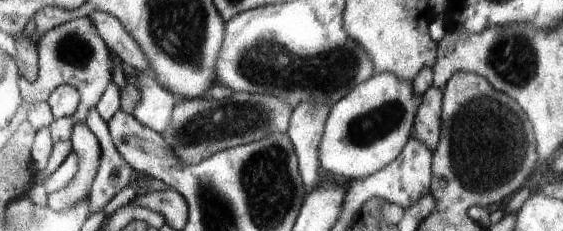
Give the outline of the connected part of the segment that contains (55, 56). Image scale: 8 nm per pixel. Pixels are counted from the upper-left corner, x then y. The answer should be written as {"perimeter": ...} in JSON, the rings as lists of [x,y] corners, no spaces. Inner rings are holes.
{"perimeter":[[[81,17],[73,19],[44,35],[40,42],[40,76],[35,81],[20,82],[24,102],[28,107],[49,103],[51,95],[61,85],[76,86],[82,94],[82,103],[74,117],[77,123],[87,123],[93,109],[107,92],[115,78],[114,52],[102,37],[94,20]]]}

